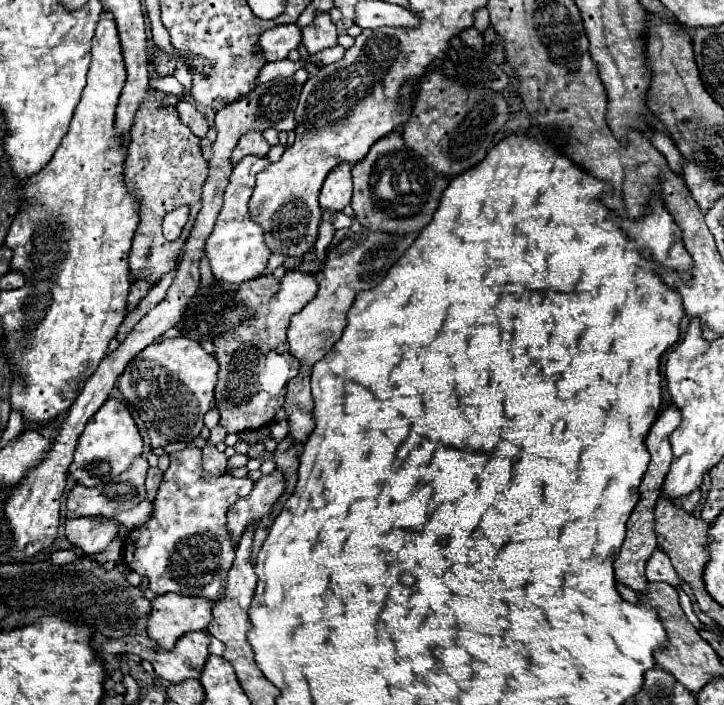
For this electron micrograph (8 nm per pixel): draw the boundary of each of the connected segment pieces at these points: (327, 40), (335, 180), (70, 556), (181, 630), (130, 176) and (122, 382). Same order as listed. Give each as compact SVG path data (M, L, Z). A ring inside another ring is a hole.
M328 14L316 16L314 22L302 30L302 36L304 36L302 44L306 46L306 50L308 50L310 56L322 52L324 48L330 48L330 46L338 44L336 26L330 22Z
M344 162L338 164L324 180L324 186L320 190L320 206L322 210L342 210L350 204L352 196L352 164Z
M70 548L70 550L56 550L52 556L50 556L50 562L52 564L68 564L72 560L76 560L78 554Z
M162 594L152 600L152 612L148 614L148 636L156 640L158 648L156 650L168 650L176 644L176 640L194 630L206 630L210 624L210 614L212 614L212 600L208 598L188 598L180 594Z
M158 98L144 102L134 118L124 164L124 184L128 188L128 194L138 198L140 204L140 224L134 232L132 248L128 252L130 274L134 280L156 284L178 264L180 248L200 210L200 188L208 176L208 162L204 160L198 144L200 138L194 136L186 124L182 124L176 108L162 112ZM180 206L190 208L190 218L180 238L170 242L162 236L162 218Z
M186 336L164 338L146 346L128 362L118 380L118 390L140 414L152 448L162 448L178 440L192 442L200 434L204 414L212 406L216 374L218 362L196 340Z

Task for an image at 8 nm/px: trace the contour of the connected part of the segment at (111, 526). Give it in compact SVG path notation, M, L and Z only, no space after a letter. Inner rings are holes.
M72 518L66 520L66 538L78 546L84 554L104 552L108 544L118 536L118 522L112 518Z

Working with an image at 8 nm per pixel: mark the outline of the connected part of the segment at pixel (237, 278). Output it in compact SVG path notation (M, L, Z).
M246 156L242 158L234 170L232 176L228 178L228 186L224 192L224 204L222 210L218 214L214 232L210 234L208 242L206 242L206 256L212 268L212 274L216 280L220 282L244 282L244 280L252 280L258 278L260 272L266 268L268 258L270 258L270 250L264 244L264 236L262 236L262 228L258 224L254 224L248 216L248 200L250 194L254 190L254 182L256 182L256 174L266 168L270 162L268 158L258 158L258 156Z

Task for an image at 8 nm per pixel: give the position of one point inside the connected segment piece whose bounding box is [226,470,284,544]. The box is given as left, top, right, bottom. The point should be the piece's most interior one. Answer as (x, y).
(249, 510)

